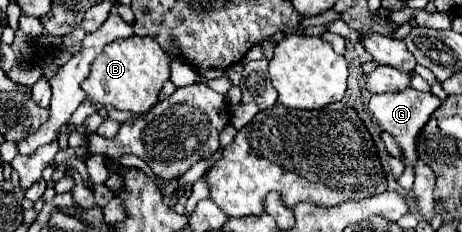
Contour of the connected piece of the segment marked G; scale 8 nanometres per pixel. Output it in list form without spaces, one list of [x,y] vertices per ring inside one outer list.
[[[407,89],[407,91],[399,91],[399,93],[381,93],[381,95],[371,95],[369,103],[367,103],[367,109],[369,113],[377,119],[379,127],[393,135],[393,139],[397,141],[403,157],[405,157],[405,163],[409,167],[415,169],[415,163],[417,163],[417,137],[423,129],[423,123],[427,123],[427,119],[431,117],[431,113],[441,105],[441,101],[433,95],[433,93],[423,93],[423,91],[415,91],[415,89]]]

